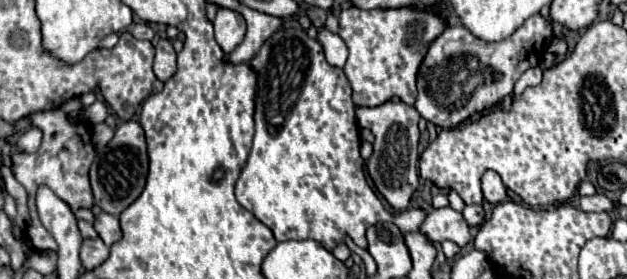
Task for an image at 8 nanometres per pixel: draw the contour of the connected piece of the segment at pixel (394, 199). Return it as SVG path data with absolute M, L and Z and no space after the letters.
M384 103L372 109L356 109L356 117L360 127L368 127L374 133L374 151L366 161L366 169L370 179L374 181L380 195L392 205L396 211L404 211L418 189L418 119L420 113L406 103Z

